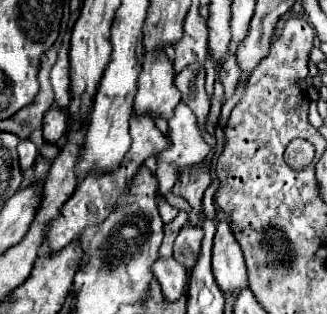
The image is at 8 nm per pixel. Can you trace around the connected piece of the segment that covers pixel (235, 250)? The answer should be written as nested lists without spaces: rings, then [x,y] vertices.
[[[229,222],[217,224],[217,234],[213,240],[213,274],[225,296],[239,294],[249,286],[245,260],[229,230]]]

